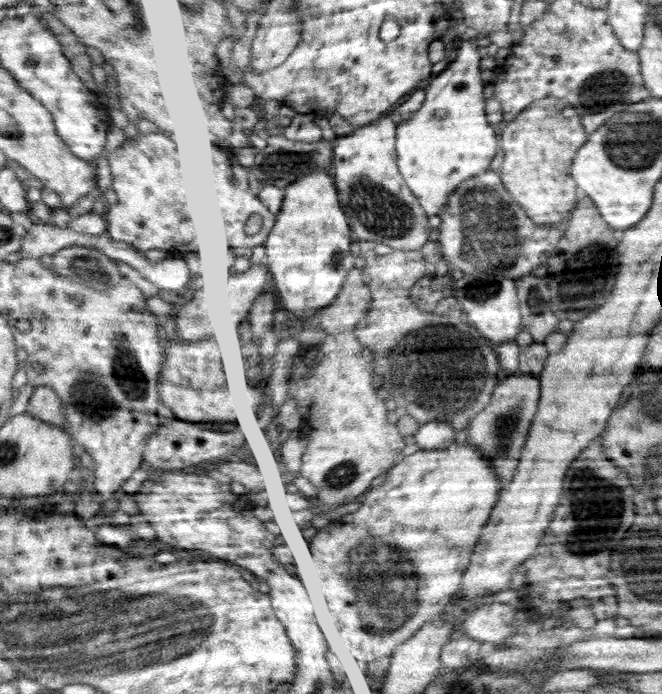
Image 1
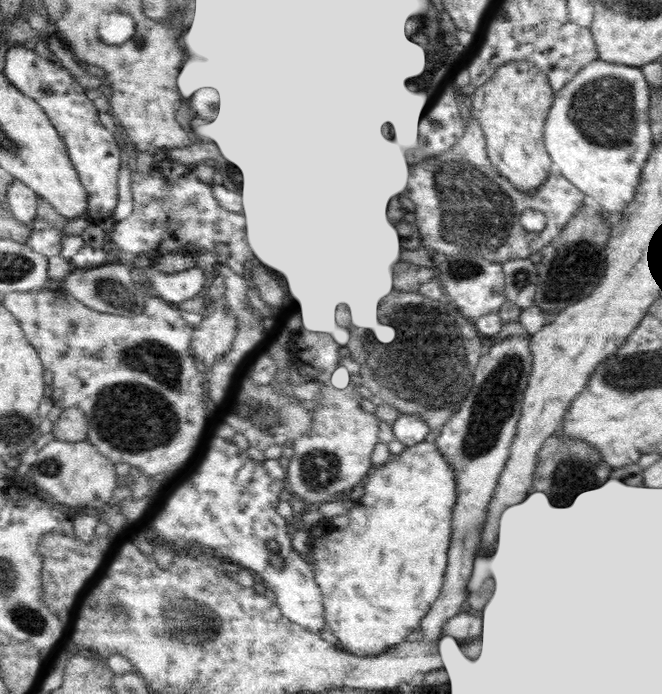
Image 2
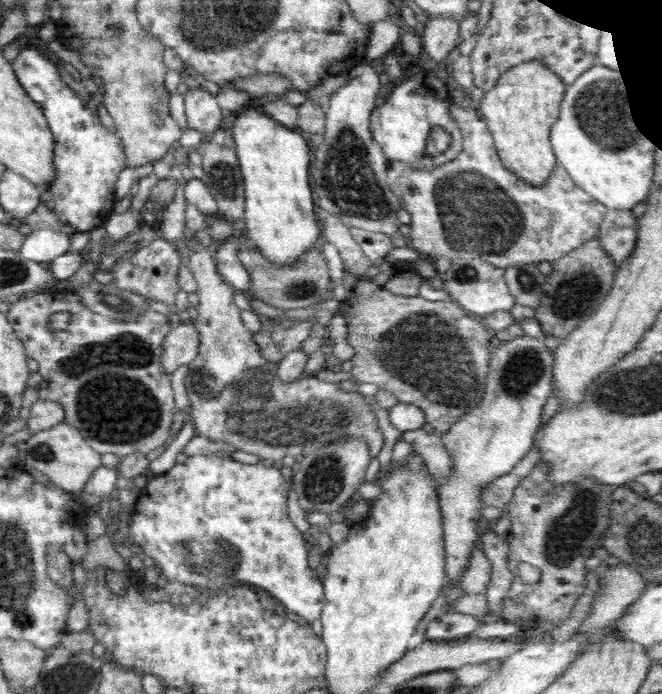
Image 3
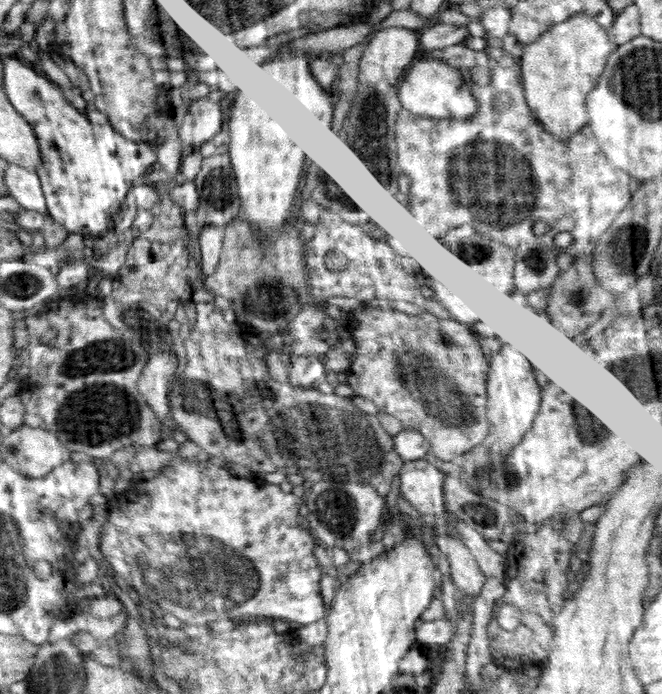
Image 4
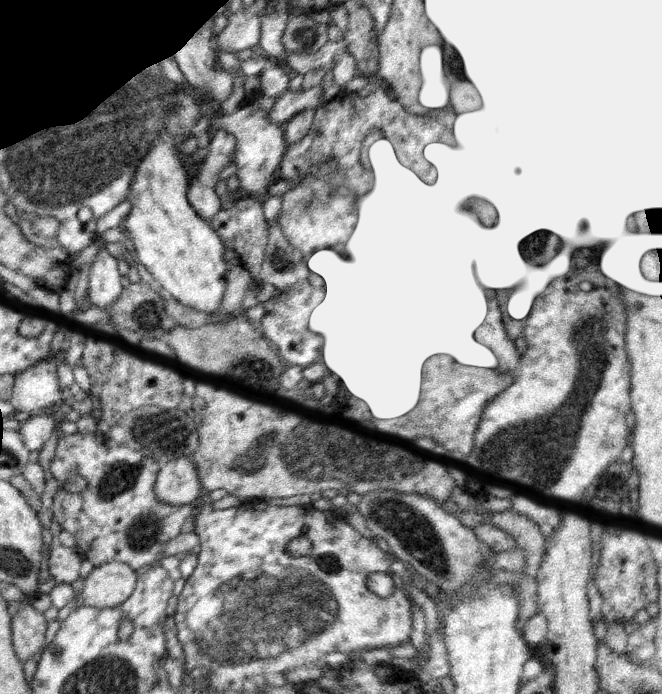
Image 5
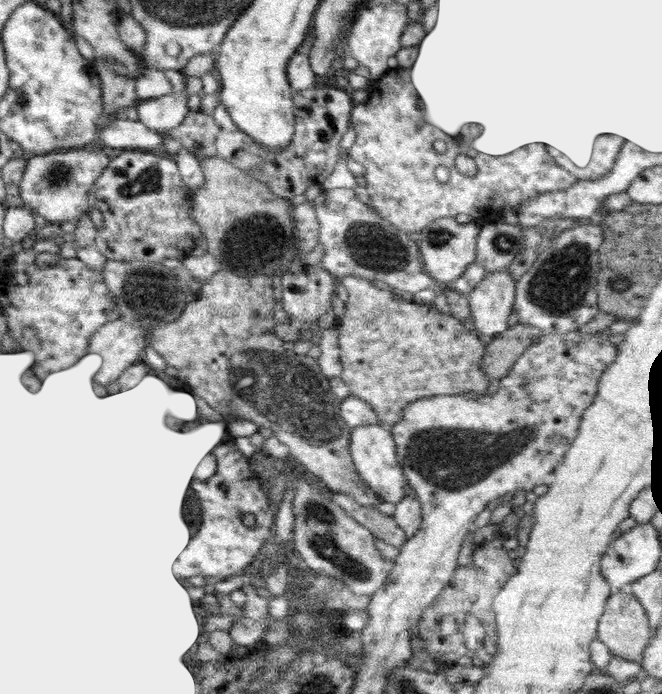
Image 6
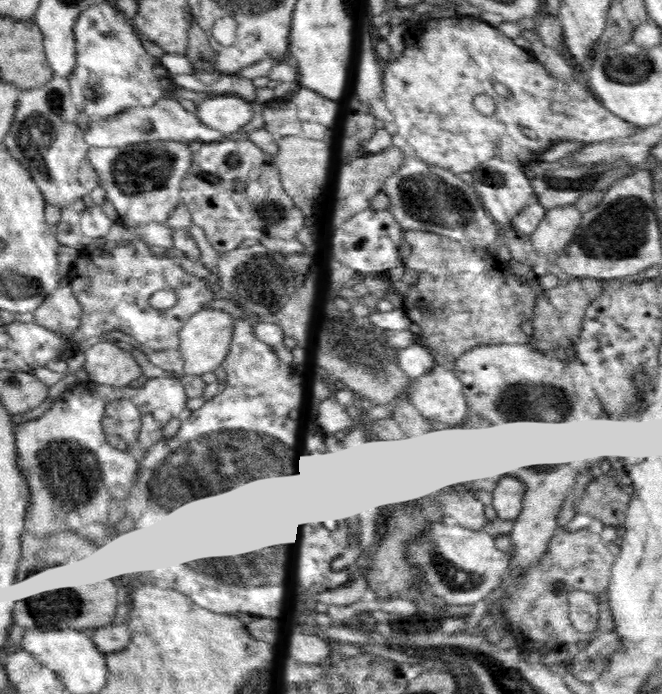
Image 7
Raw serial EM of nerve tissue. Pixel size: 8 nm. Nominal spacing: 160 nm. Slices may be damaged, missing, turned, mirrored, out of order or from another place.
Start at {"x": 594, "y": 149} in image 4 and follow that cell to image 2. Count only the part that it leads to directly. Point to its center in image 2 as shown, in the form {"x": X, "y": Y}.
{"x": 462, "y": 203}

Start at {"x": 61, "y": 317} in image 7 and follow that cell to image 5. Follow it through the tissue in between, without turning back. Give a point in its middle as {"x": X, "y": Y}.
{"x": 65, "y": 563}

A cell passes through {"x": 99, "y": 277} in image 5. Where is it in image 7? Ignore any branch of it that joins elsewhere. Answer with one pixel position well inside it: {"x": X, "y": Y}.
{"x": 224, "y": 113}

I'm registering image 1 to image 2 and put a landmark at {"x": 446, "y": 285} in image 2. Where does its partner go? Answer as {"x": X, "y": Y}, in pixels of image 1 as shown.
{"x": 463, "y": 300}

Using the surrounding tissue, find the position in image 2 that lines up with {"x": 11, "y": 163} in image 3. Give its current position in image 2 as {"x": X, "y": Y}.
{"x": 14, "y": 159}

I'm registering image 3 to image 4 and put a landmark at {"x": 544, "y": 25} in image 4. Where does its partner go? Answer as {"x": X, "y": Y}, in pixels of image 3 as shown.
{"x": 505, "y": 57}

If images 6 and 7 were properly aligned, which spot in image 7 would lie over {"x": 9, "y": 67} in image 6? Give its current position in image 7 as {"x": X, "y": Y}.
{"x": 77, "y": 58}

